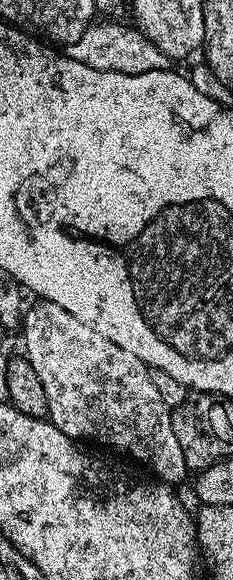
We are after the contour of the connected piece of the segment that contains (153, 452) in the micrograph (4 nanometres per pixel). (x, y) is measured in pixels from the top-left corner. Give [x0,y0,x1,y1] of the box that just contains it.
[23,299,187,485]

